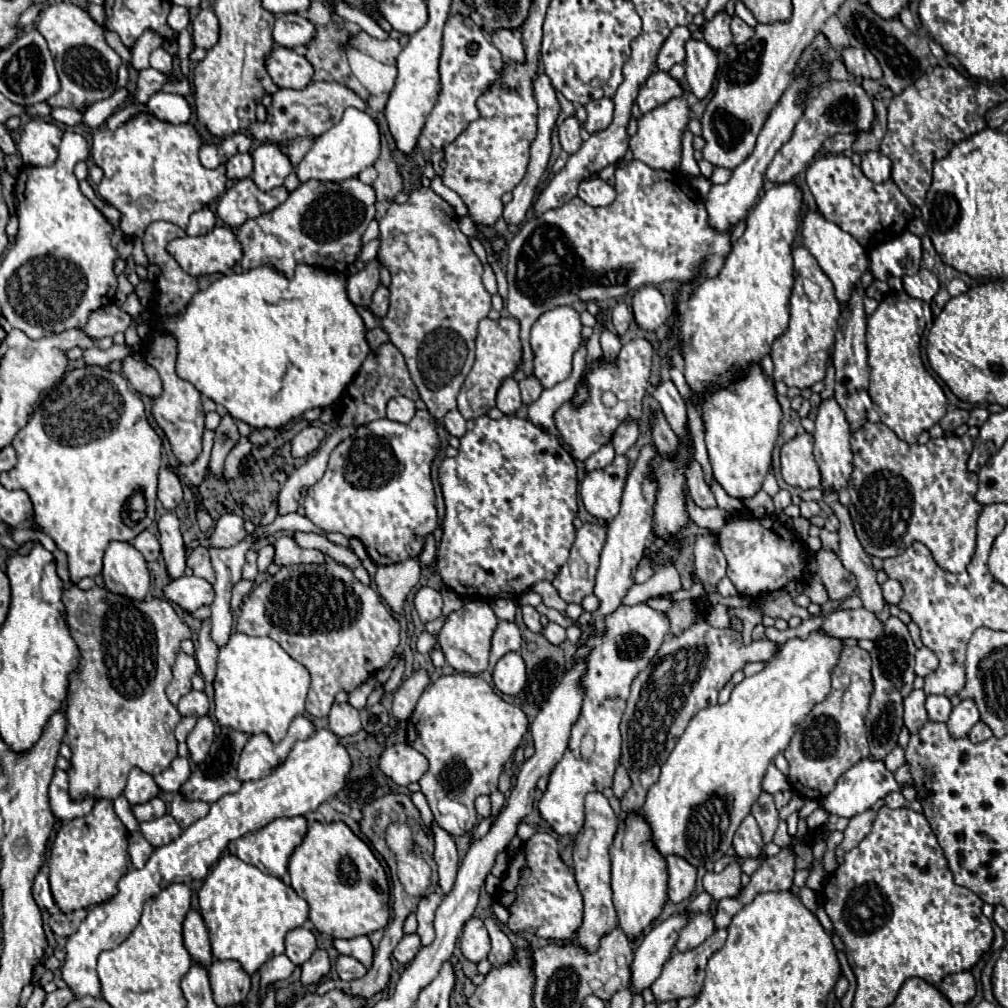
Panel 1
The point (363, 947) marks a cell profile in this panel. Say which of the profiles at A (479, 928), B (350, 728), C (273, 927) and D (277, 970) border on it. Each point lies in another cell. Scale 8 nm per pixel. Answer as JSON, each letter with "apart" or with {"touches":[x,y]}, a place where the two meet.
{"A":"apart","B":"apart","C":"apart","D":"apart"}

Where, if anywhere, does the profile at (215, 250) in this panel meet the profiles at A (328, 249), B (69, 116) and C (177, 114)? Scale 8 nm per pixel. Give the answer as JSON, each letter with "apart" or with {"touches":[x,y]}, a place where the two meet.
{"A":{"touches":[240,245]},"B":"apart","C":"apart"}

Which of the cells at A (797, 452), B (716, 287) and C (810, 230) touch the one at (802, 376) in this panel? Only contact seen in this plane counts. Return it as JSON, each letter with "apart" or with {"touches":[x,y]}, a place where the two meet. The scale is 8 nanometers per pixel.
{"A":"apart","B":{"touches":[789,300]},"C":{"touches":[823,271]}}

